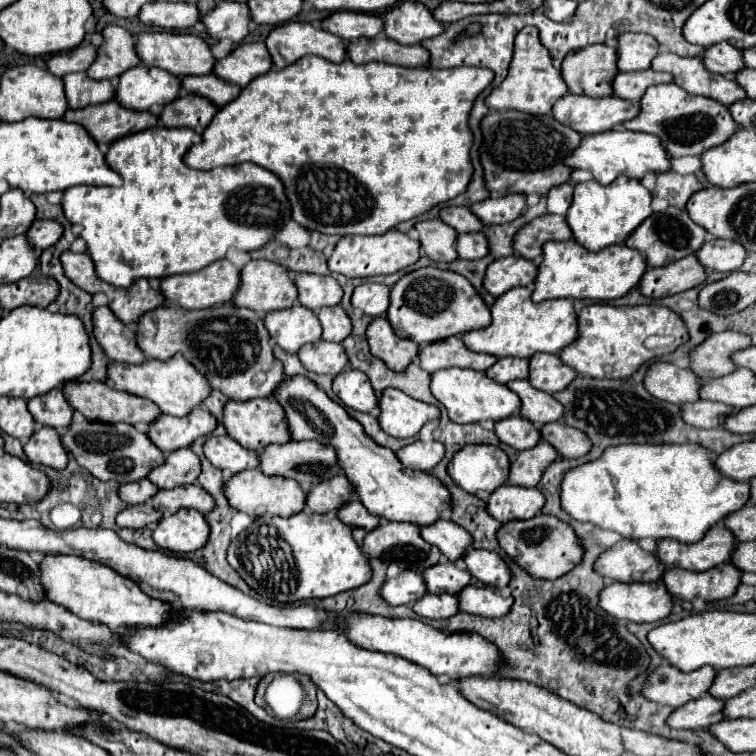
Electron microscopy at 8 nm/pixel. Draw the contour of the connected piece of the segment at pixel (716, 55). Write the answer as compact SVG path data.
M719 42L719 44L705 48L703 54L699 54L699 58L703 66L715 74L735 74L737 70L745 66L741 50L733 48L727 42Z

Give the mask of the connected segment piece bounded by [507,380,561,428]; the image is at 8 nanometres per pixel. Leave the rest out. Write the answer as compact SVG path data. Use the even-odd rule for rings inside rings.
M511 380L507 388L521 398L519 416L529 420L531 424L537 424L537 428L561 418L561 404L557 404L551 394L533 388L527 380Z

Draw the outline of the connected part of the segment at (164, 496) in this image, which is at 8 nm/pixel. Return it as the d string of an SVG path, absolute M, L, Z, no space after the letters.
M185 484L185 486L171 488L171 490L159 490L149 500L149 504L157 508L163 516L169 516L177 512L179 508L193 508L205 514L215 506L213 498L199 484Z

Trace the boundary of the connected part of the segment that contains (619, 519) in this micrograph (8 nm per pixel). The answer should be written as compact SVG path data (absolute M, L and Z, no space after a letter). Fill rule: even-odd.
M619 444L605 448L601 458L565 472L559 498L561 508L571 518L613 530L623 538L673 538L679 542L697 542L713 524L747 504L749 484L721 476L713 468L709 450L697 444Z

